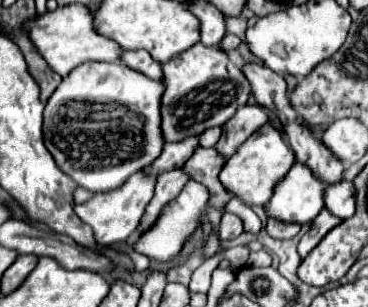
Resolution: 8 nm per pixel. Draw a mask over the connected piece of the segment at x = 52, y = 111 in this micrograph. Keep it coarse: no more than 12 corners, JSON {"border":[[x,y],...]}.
{"border":[[78,65],[44,145],[92,193],[162,151],[162,81]]}

